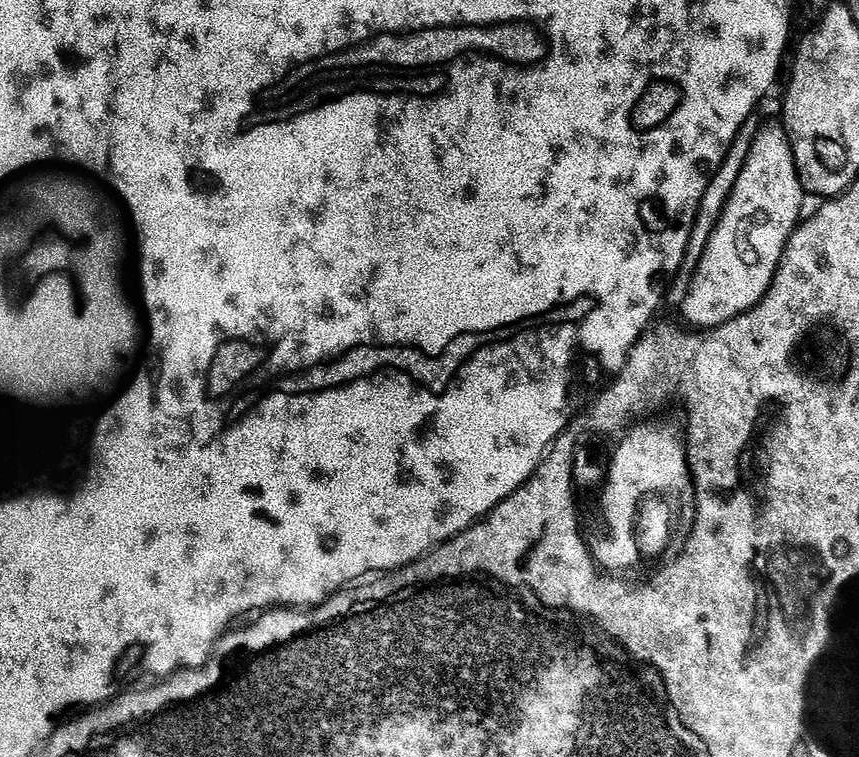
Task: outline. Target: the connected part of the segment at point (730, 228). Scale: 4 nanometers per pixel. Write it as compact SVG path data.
M778 124L755 133L751 150L744 162L744 169L740 172L719 222L716 223L715 230L712 231L707 246L704 247L703 256L689 279L688 295L684 297L680 306L689 325L700 330L716 328L748 312L768 292L776 276L776 268L780 264L786 242L802 218L802 206L806 199L791 141L787 131Z

